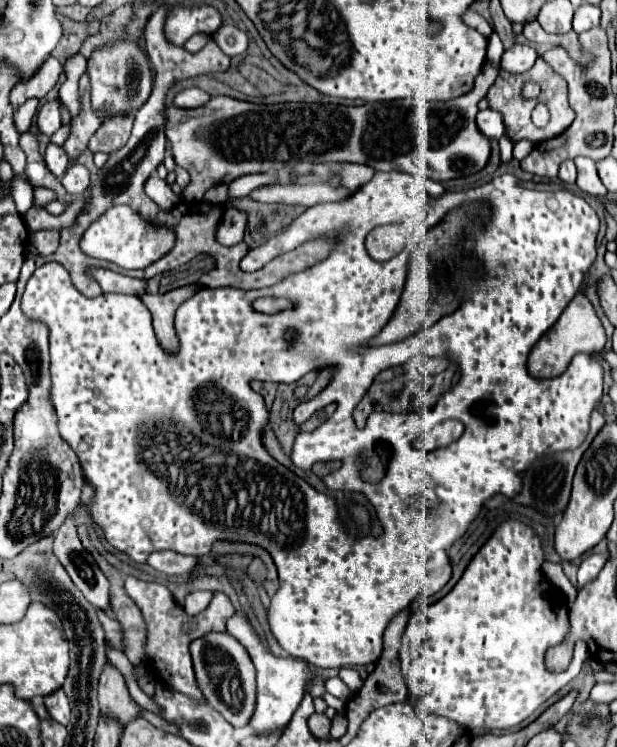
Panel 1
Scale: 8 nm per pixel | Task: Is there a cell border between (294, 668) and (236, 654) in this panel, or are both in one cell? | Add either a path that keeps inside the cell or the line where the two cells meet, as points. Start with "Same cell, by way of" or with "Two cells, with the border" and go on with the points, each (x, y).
Two cells, with the border (225, 634), (235, 637), (247, 649), (256, 669), (257, 700), (256, 709), (250, 724)

